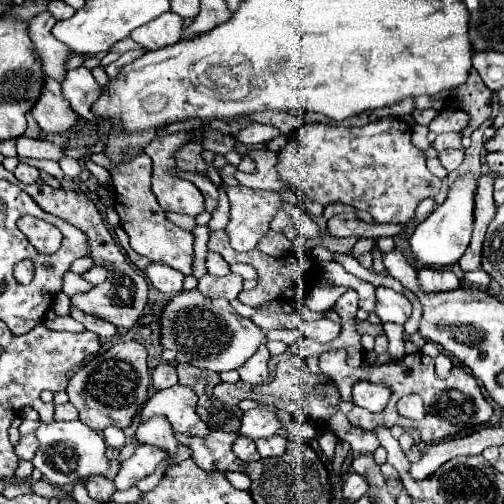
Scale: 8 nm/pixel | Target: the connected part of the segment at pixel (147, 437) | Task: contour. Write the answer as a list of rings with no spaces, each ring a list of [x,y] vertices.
[[[152,416],[150,420],[142,422],[136,430],[136,438],[140,442],[146,442],[146,444],[154,444],[162,450],[168,452],[168,458],[166,462],[172,464],[174,456],[176,456],[176,436],[174,436],[174,430],[170,428],[170,422],[164,418],[164,416]]]

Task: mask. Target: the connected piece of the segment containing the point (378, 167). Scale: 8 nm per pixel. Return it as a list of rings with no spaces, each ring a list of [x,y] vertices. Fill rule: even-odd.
[[[384,116],[360,128],[323,123],[304,124],[278,154],[276,170],[280,172],[280,178],[288,184],[288,190],[302,188],[308,192],[312,200],[324,206],[330,202],[352,204],[352,206],[358,206],[360,210],[370,212],[374,222],[378,224],[408,224],[414,218],[416,206],[424,198],[436,196],[442,186],[442,180],[436,178],[426,168],[426,158],[410,142],[410,136],[412,136],[410,126],[404,120],[394,116]]]

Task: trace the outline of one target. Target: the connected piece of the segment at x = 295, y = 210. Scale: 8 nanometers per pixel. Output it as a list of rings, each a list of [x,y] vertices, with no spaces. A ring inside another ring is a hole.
[[[286,202],[286,208],[282,206],[282,210],[286,210],[286,212],[292,216],[292,222],[294,222],[294,226],[298,228],[298,232],[300,232],[302,236],[307,236],[315,240],[318,238],[320,229],[302,206],[300,206],[300,208],[298,208],[298,206],[290,206],[290,204]]]

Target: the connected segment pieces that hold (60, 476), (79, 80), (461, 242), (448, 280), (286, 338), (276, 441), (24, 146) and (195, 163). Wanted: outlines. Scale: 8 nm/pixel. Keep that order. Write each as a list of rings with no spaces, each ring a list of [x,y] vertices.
[[[40,422],[36,428],[36,438],[40,442],[42,454],[36,454],[32,458],[32,464],[42,472],[44,478],[48,478],[56,486],[76,484],[84,476],[102,476],[108,470],[108,458],[106,458],[106,442],[104,438],[88,428],[84,422]]]
[[[80,66],[76,70],[68,70],[62,82],[62,92],[70,102],[70,106],[74,108],[74,112],[78,112],[82,118],[86,118],[92,124],[98,124],[98,116],[94,116],[92,106],[98,100],[100,86],[88,68]]]
[[[460,174],[448,190],[446,200],[432,210],[432,214],[420,222],[410,238],[410,256],[418,260],[420,264],[438,264],[438,266],[450,266],[456,264],[472,238],[474,228],[474,188],[476,178],[472,174]]]
[[[420,268],[418,278],[420,278],[420,286],[426,292],[454,290],[462,282],[462,280],[458,280],[458,276],[452,270],[442,270],[442,268]]]
[[[272,329],[268,334],[266,334],[266,338],[268,340],[280,340],[280,342],[284,342],[284,344],[294,344],[296,340],[300,340],[304,336],[304,332],[300,332],[300,330],[296,329]]]
[[[274,434],[272,438],[264,438],[256,442],[256,450],[262,458],[276,458],[282,456],[286,450],[286,438],[280,434]]]
[[[20,136],[16,142],[18,156],[28,156],[28,158],[48,158],[48,160],[58,160],[64,158],[64,152],[60,150],[58,144],[50,140],[32,140],[26,136]]]
[[[188,142],[182,148],[178,148],[178,152],[174,152],[174,160],[176,166],[188,172],[200,172],[206,174],[206,162],[200,156],[202,152],[202,144],[200,142]]]

